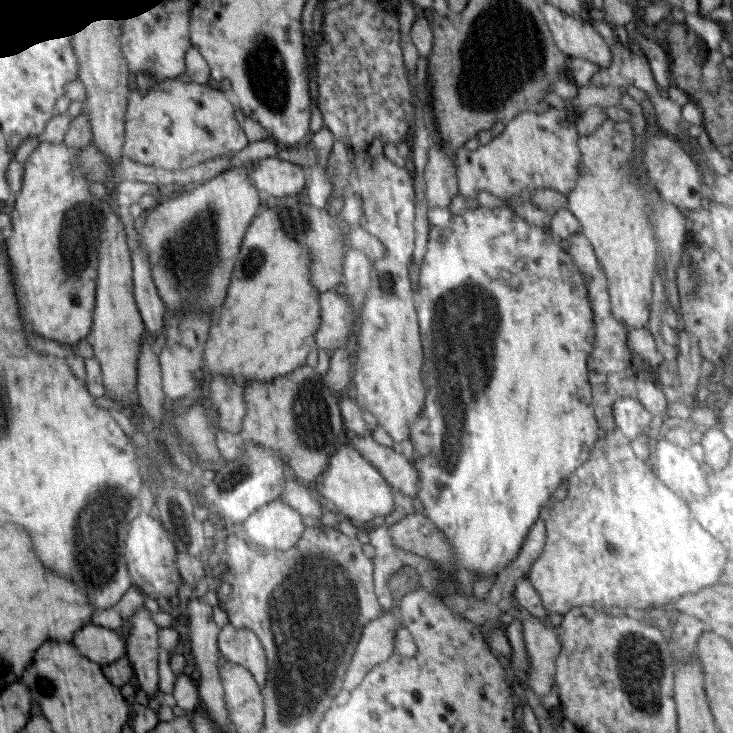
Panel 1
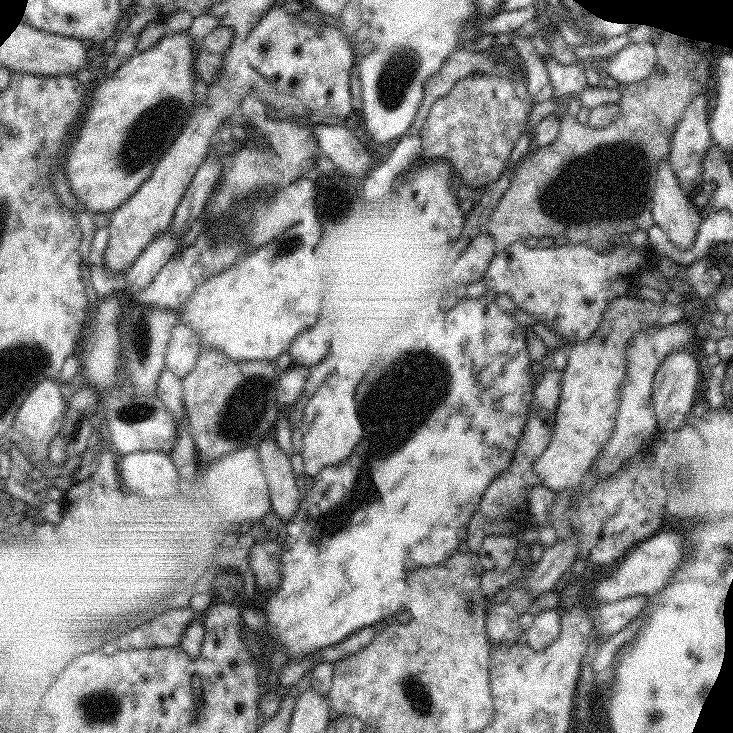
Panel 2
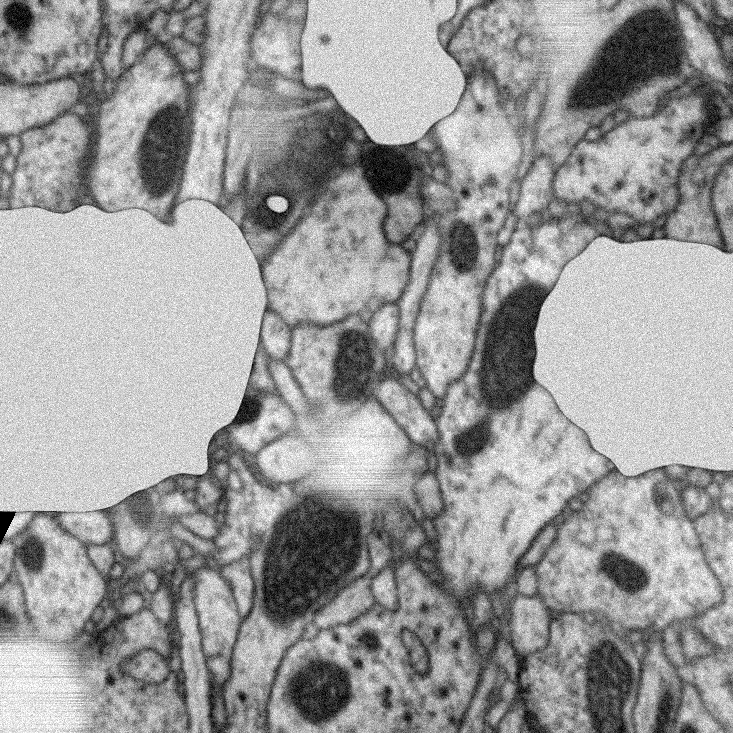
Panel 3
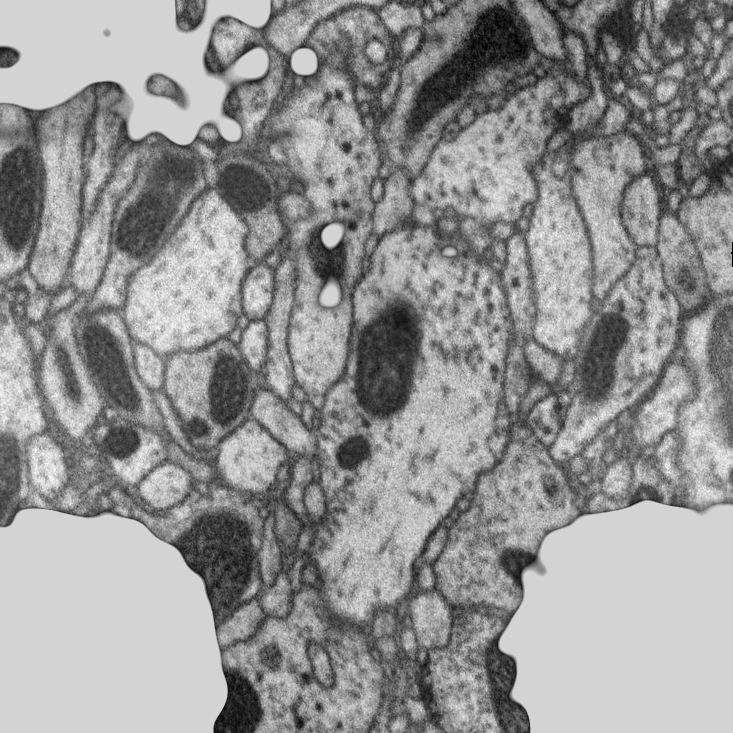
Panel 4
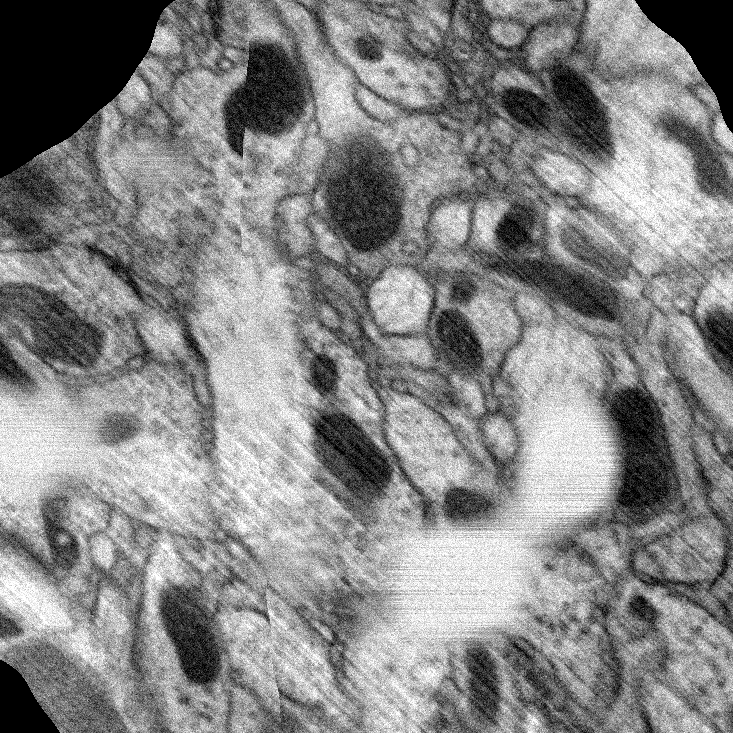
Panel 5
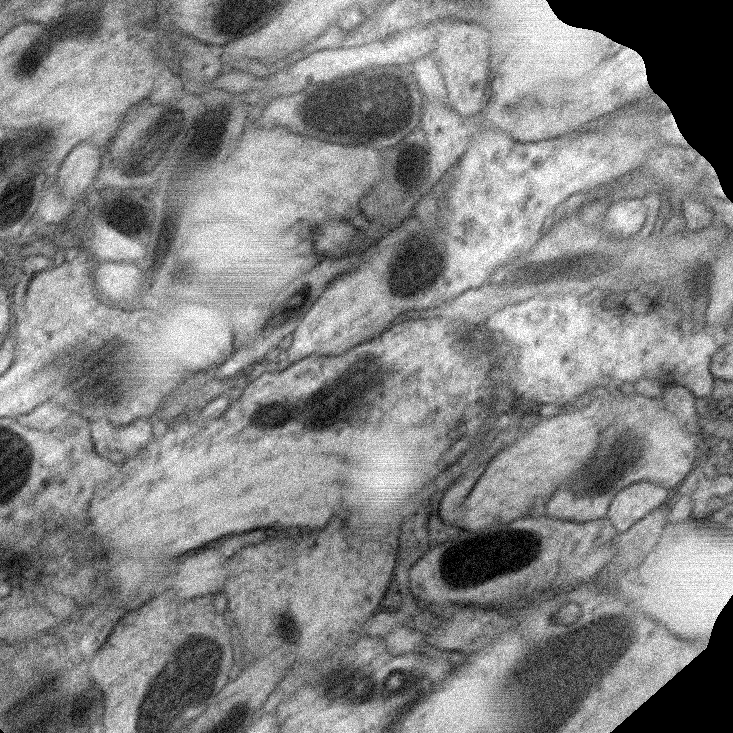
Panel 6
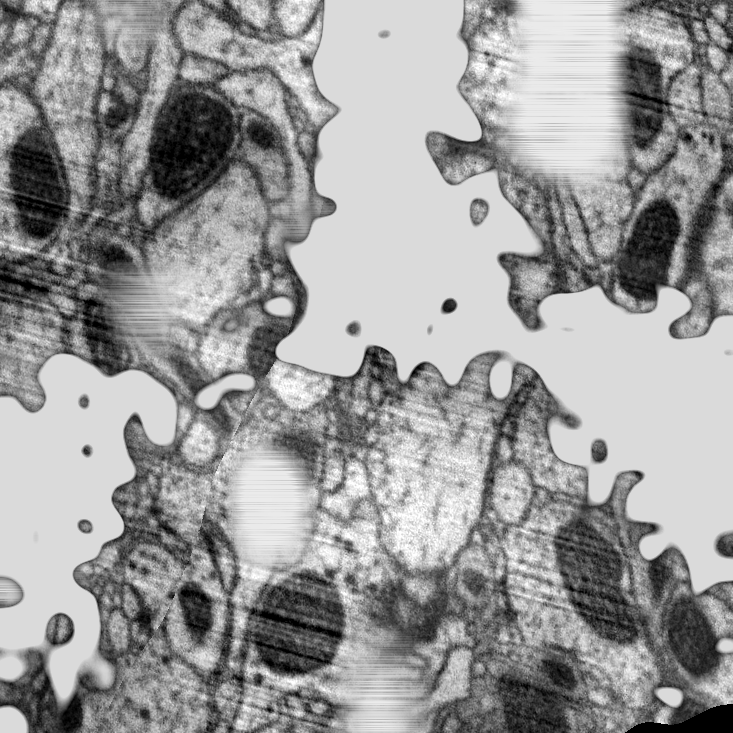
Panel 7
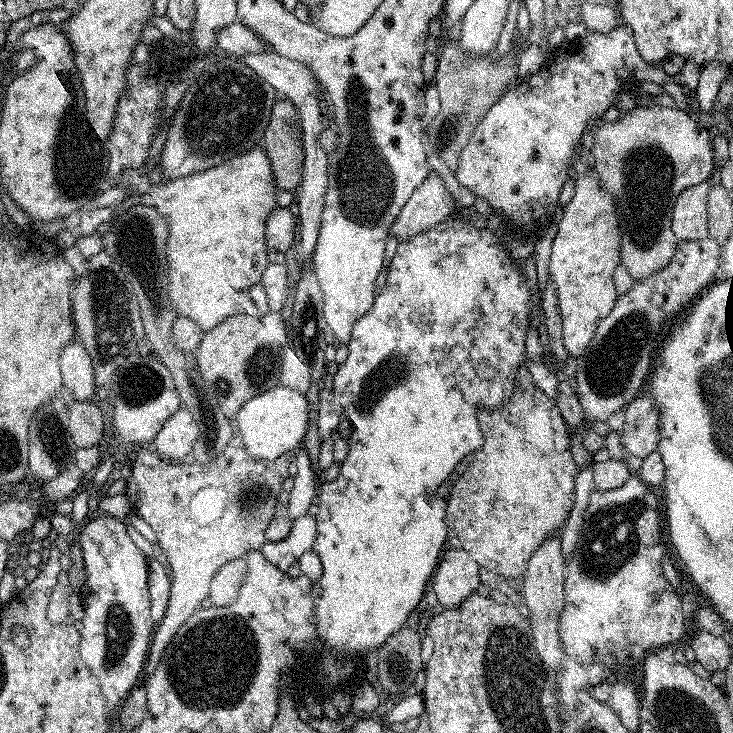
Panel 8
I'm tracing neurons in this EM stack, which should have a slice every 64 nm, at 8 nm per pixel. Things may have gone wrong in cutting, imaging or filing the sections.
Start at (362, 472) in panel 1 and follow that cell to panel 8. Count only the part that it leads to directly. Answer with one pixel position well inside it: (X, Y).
(272, 425)

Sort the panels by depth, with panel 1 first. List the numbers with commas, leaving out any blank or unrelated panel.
1, 2, 3, 4, 5, 6, 7, 8

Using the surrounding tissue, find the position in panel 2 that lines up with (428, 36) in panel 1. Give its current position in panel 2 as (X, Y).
(554, 131)

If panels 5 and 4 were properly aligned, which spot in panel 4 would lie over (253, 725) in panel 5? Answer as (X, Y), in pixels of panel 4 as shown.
(606, 249)

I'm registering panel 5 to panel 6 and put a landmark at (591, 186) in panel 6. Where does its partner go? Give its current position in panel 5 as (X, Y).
(563, 687)

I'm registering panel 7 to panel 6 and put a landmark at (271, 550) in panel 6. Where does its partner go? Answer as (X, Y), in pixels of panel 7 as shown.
(528, 427)

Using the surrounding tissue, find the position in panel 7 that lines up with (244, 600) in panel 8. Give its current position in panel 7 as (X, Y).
(311, 556)

